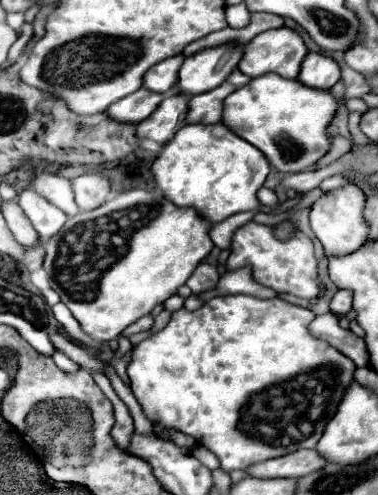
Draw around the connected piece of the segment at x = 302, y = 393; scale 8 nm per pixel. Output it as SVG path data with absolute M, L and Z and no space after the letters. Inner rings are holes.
M245 294L217 296L217 298L211 298L209 302L205 302L195 312L187 312L187 310L181 308L181 310L171 314L169 324L161 332L157 332L153 336L149 336L147 340L139 342L139 346L133 350L131 362L127 366L127 374L131 378L131 390L137 398L137 402L141 404L143 414L151 422L157 422L163 428L175 428L175 430L181 430L183 434L193 436L201 446L215 452L215 456L219 458L221 468L225 472L245 470L251 464L271 460L271 458L279 458L279 456L291 454L291 452L301 450L301 448L315 448L315 444L319 442L319 438L325 430L325 424L335 416L337 406L341 404L341 400L345 396L345 388L353 382L353 372L355 372L357 366L353 364L353 360L349 360L345 354L335 350L331 344L327 344L325 340L315 338L309 332L309 324L313 322L313 318L315 318L315 314L309 308L295 306L295 304L291 304L291 302L287 302L279 296L269 298L269 300L261 300L261 298L253 298L253 296L245 296Z

